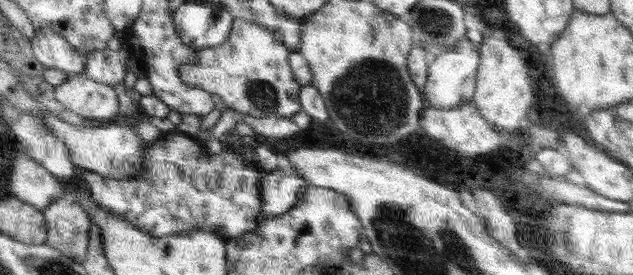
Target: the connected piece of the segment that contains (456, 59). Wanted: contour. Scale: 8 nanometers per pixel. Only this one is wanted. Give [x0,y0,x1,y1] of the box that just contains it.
[422,37,479,108]

